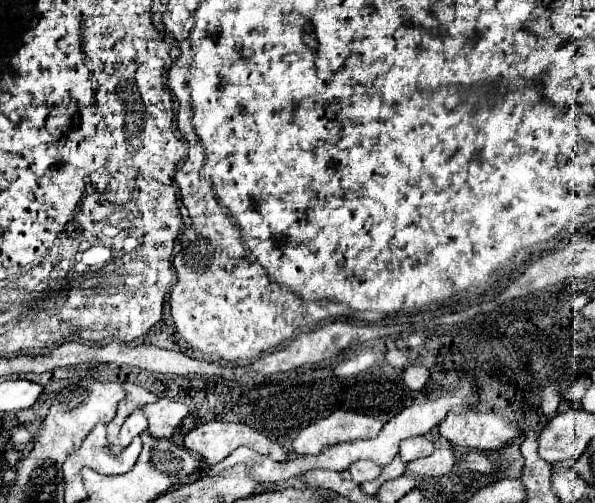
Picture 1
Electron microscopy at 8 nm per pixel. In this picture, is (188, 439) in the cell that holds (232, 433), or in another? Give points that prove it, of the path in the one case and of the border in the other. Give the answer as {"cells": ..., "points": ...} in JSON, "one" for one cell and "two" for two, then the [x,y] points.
{"cells":"one","points":[[229,436]]}

